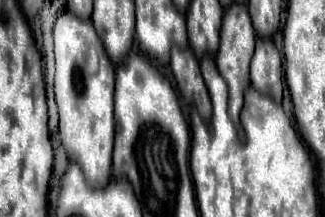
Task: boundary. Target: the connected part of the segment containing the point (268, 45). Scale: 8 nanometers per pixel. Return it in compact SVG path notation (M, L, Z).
M257 39L255 55L251 59L251 85L265 95L275 97L281 103L283 95L283 71L281 55L271 39Z

